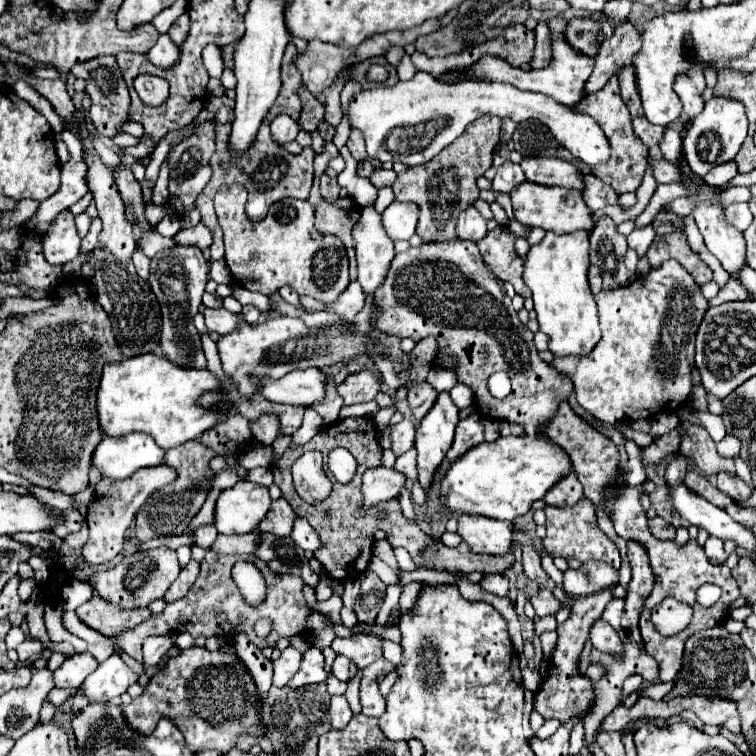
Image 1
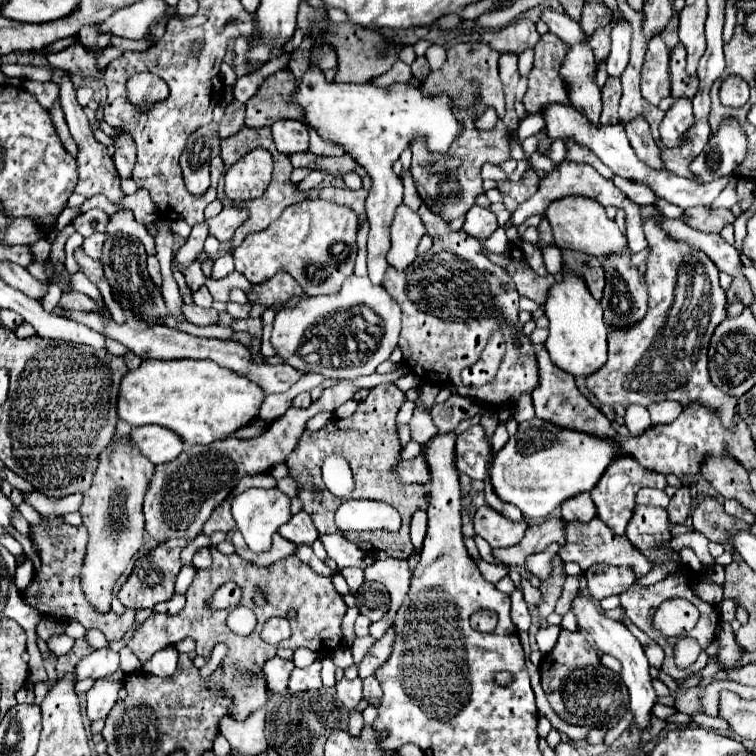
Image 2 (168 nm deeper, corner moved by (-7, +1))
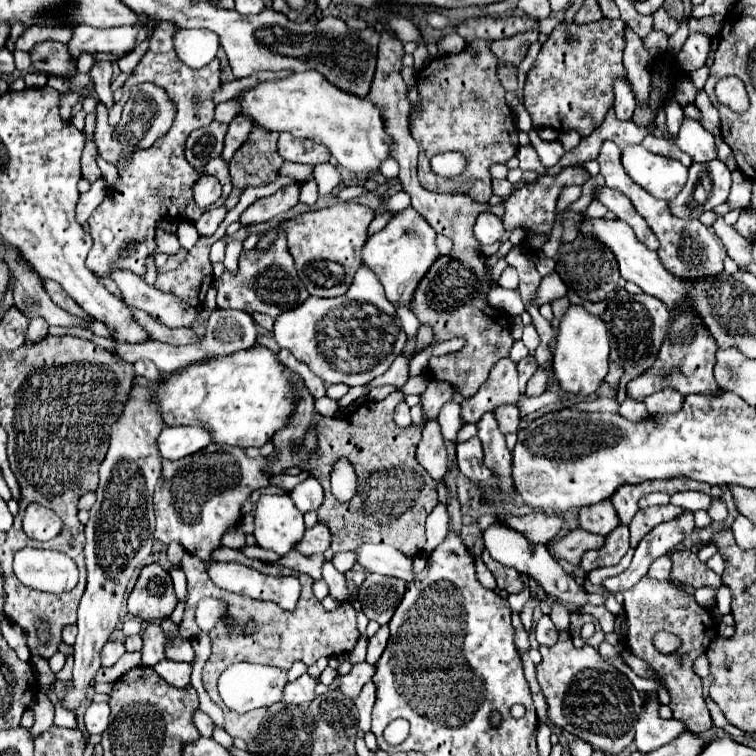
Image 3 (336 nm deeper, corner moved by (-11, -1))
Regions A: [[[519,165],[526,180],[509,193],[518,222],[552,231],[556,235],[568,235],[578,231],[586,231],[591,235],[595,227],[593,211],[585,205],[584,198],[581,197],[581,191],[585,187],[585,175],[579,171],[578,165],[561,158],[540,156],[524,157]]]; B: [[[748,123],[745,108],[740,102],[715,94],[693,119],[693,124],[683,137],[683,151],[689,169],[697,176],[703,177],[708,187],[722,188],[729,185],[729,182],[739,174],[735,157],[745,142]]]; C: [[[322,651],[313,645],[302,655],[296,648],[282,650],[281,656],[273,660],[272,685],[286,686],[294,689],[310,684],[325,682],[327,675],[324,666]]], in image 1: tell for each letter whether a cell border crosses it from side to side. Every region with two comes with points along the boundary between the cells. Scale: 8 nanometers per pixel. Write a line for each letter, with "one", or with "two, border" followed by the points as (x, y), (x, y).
A: two, border (525, 181), (532, 181), (536, 184), (570, 187), (580, 191)
B: two, border (734, 161), (730, 160), (715, 165), (704, 177)
C: two, border (303, 655), (299, 667), (287, 684)

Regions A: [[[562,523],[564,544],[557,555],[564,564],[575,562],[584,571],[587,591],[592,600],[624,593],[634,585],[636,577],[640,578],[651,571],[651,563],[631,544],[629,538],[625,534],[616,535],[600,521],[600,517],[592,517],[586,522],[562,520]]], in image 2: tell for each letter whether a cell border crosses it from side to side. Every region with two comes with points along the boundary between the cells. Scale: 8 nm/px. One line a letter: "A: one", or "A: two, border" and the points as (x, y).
A: two, border (584, 572), (596, 562), (604, 562), (627, 567), (636, 576)

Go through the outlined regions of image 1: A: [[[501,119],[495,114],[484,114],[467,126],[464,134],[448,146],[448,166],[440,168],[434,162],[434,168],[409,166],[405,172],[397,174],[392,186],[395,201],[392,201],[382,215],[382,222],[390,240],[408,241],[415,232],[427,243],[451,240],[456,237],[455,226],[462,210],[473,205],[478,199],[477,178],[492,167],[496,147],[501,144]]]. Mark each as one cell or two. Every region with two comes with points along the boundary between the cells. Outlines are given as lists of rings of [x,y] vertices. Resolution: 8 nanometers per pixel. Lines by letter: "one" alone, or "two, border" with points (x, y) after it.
A: two, border (395, 201), (409, 200), (416, 205), (418, 209), (417, 231)

